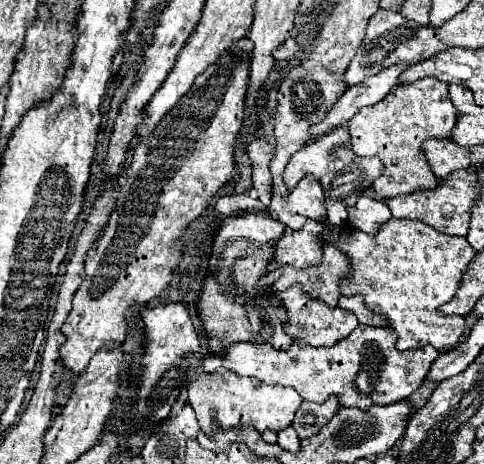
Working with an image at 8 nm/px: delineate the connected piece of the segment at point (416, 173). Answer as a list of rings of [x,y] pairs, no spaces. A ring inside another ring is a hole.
[[[422,78],[410,86],[396,86],[382,102],[360,110],[350,122],[352,150],[356,156],[378,156],[384,164],[382,174],[372,182],[372,188],[382,200],[438,186],[438,178],[430,170],[420,144],[426,138],[450,138],[454,128],[454,104],[448,94],[448,84],[434,78]]]

